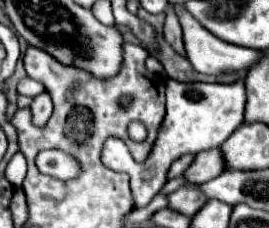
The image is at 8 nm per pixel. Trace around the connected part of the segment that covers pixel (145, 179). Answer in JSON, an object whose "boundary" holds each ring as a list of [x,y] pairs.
{"boundary":[[[170,79],[166,83],[166,117],[150,157],[144,163],[134,163],[128,147],[120,139],[110,137],[104,143],[104,165],[114,171],[128,173],[136,207],[146,207],[168,181],[168,169],[172,161],[180,159],[186,153],[200,153],[206,149],[220,147],[232,135],[232,131],[244,123],[244,105],[246,87],[242,79],[236,83],[180,83]]]}

